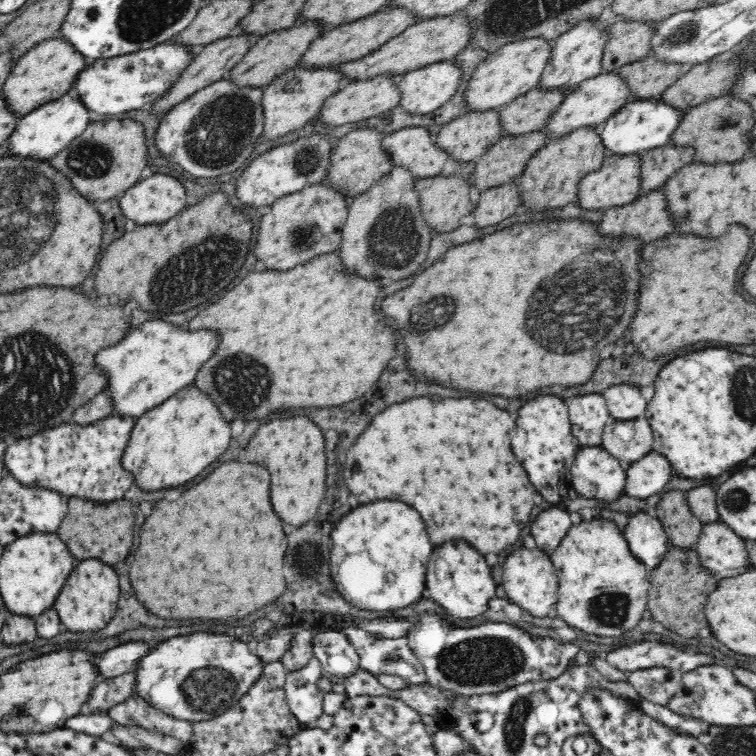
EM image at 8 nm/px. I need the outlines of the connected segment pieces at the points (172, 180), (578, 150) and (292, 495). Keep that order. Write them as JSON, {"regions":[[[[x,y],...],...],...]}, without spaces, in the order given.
{"regions":[[[[154,174],[128,188],[120,198],[120,208],[126,218],[136,224],[166,222],[186,208],[186,190],[181,177]]],[[[582,126],[564,136],[549,138],[548,145],[543,146],[528,161],[523,173],[517,178],[524,208],[530,208],[532,212],[546,212],[548,208],[560,208],[576,201],[580,179],[588,172],[600,170],[606,152],[599,127]]],[[[308,416],[272,420],[262,424],[248,444],[248,460],[268,468],[272,476],[272,504],[276,514],[292,526],[302,526],[314,518],[324,498],[326,452],[322,430]]]]}

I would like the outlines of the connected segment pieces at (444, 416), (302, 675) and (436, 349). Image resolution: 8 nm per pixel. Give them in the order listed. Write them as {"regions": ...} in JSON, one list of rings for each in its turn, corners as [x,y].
{"regions":[[[[440,396],[410,398],[404,404],[392,406],[384,414],[378,414],[374,418],[374,424],[366,428],[356,444],[348,450],[344,466],[346,486],[360,502],[386,498],[410,504],[422,514],[434,546],[446,540],[466,540],[482,554],[498,554],[520,538],[522,528],[530,520],[534,496],[538,494],[518,460],[516,468],[492,466],[492,462],[504,462],[504,458],[508,460],[508,456],[512,456],[510,438],[514,430],[516,422],[510,418],[510,414],[494,406],[490,400]]],[[[313,656],[304,668],[286,675],[283,686],[286,703],[304,729],[316,728],[316,721],[322,716],[325,691],[318,686],[318,680],[324,674],[318,659]]],[[[582,218],[514,224],[448,250],[440,262],[416,276],[408,288],[382,300],[382,312],[396,320],[398,332],[408,346],[408,364],[414,374],[426,382],[506,398],[516,396],[518,390],[528,394],[552,384],[584,384],[592,378],[600,362],[600,350],[604,350],[608,342],[616,342],[628,330],[636,314],[642,246],[644,242],[627,234],[600,234],[594,222]]]]}

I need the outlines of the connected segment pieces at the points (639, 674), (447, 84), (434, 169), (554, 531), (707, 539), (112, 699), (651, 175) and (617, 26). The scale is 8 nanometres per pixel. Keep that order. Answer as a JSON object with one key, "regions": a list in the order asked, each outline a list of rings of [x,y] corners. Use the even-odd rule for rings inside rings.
{"regions":[[[[652,667],[627,672],[627,681],[638,691],[640,700],[664,705],[680,688],[683,673],[668,667]]],[[[442,61],[400,76],[400,106],[412,114],[428,114],[446,104],[459,89],[464,70],[452,61]]],[[[422,126],[387,133],[382,142],[395,166],[405,166],[417,179],[440,175],[449,155]]],[[[559,505],[558,508],[550,508],[550,510],[540,512],[536,516],[536,520],[532,522],[530,532],[536,538],[538,548],[552,554],[554,548],[558,548],[560,540],[566,536],[570,526],[572,526],[572,520]]],[[[719,520],[704,524],[694,547],[699,562],[704,568],[708,568],[714,576],[730,578],[730,576],[738,576],[748,570],[746,566],[750,562],[748,562],[748,552],[746,552],[744,544],[746,544],[746,540],[742,540],[736,532],[732,532],[732,528]],[[726,552],[742,552],[742,554],[738,556],[738,554],[726,554]],[[720,562],[732,562],[732,564],[720,564]]],[[[135,670],[110,678],[100,680],[92,689],[88,702],[85,702],[82,712],[87,714],[106,714],[109,708],[124,702],[135,692],[137,674]]],[[[672,144],[648,149],[640,154],[641,189],[640,194],[646,195],[665,182],[679,168],[696,161],[692,146],[676,146]]],[[[619,19],[609,26],[610,40],[602,55],[606,71],[618,71],[624,65],[642,59],[651,52],[651,41],[656,36],[655,22],[625,21]]]]}

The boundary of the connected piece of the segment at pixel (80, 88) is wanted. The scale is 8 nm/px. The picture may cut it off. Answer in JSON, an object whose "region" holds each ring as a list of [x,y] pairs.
{"region":[[[173,40],[158,43],[146,50],[122,54],[106,60],[96,60],[76,80],[76,90],[84,106],[96,115],[122,115],[125,112],[149,107],[163,97],[192,64],[199,49]]]}

